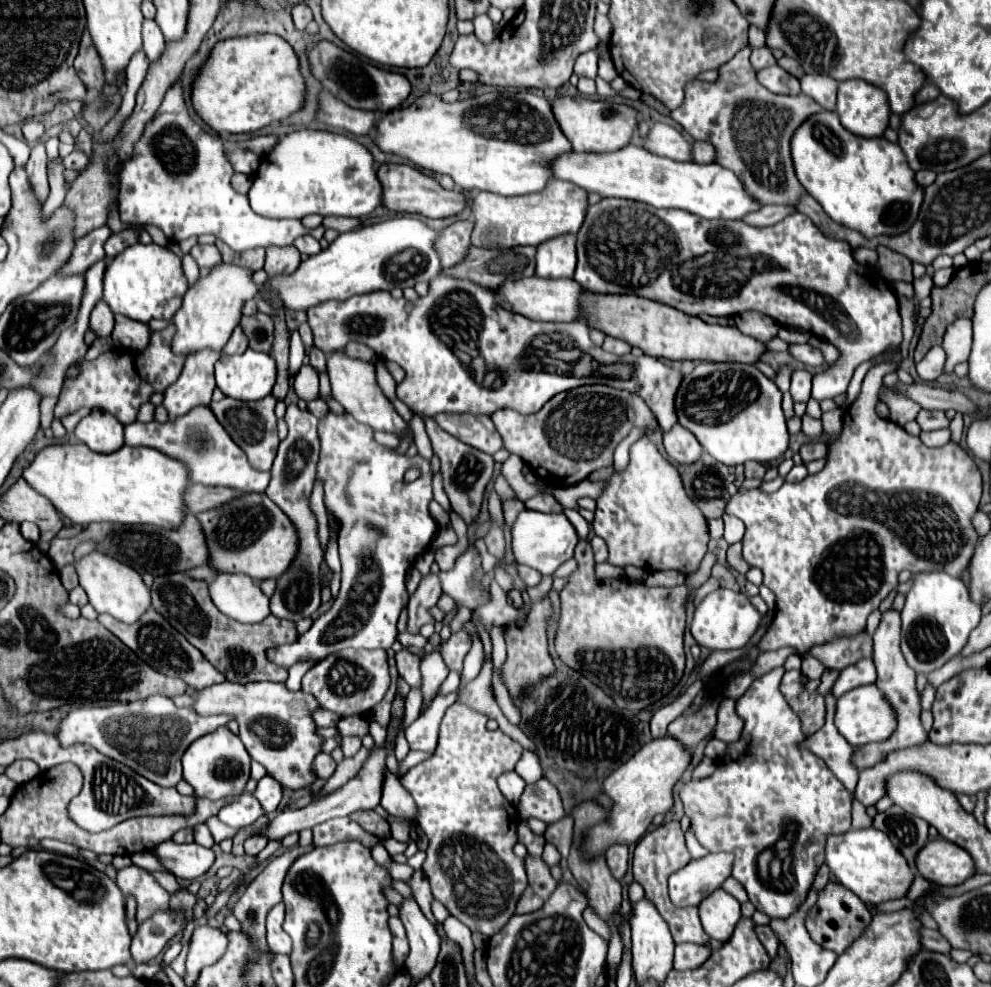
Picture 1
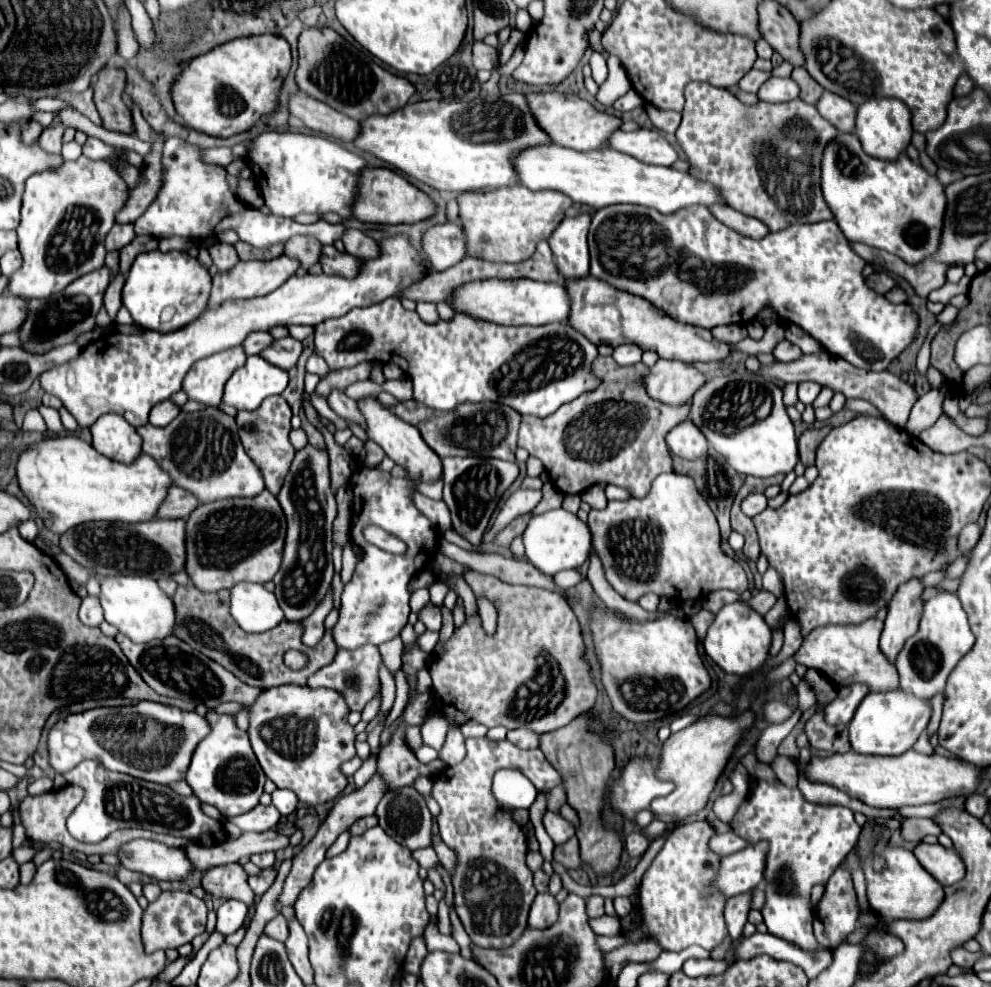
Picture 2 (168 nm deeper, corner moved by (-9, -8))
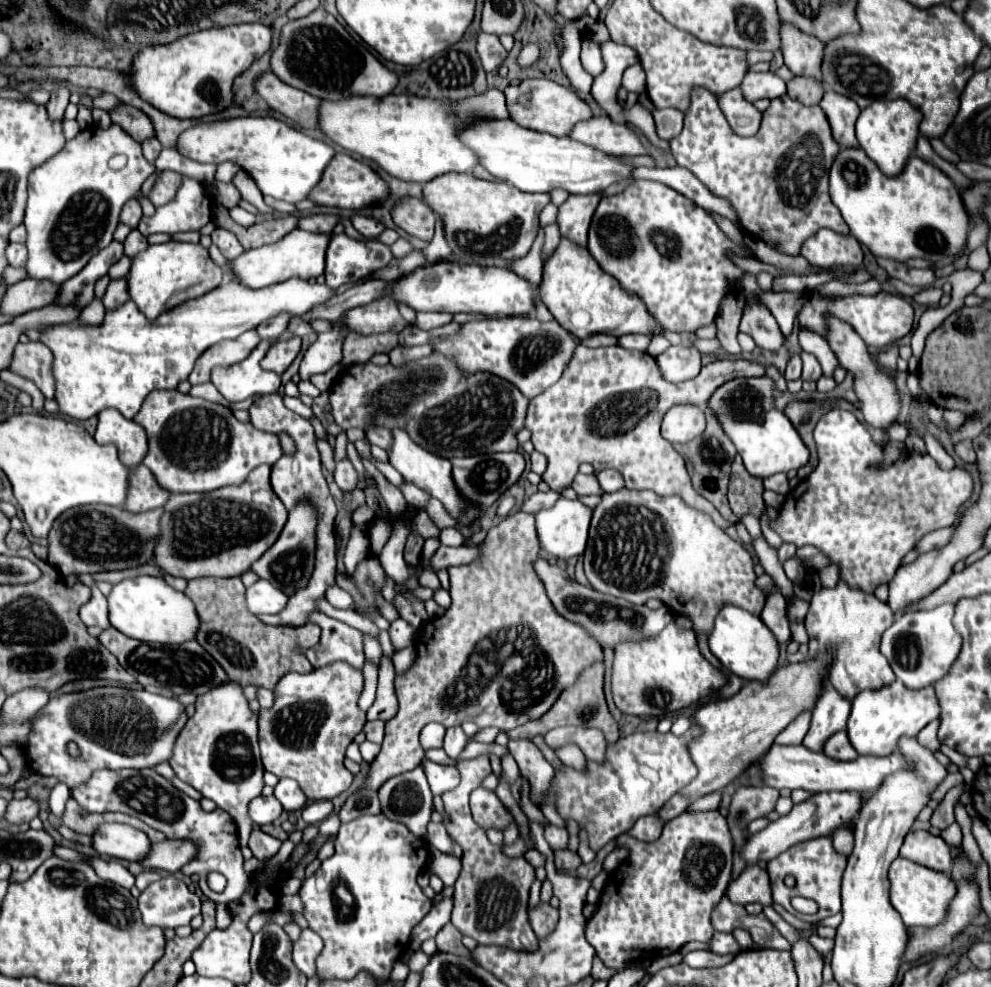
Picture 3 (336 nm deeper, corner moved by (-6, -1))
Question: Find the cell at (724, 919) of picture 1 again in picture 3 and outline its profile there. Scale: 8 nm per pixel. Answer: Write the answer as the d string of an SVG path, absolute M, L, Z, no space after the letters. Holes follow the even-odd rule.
M755 865L753 869L745 869L727 889L727 895L733 903L761 903L761 905L773 905L771 899L771 885L769 875L763 867Z

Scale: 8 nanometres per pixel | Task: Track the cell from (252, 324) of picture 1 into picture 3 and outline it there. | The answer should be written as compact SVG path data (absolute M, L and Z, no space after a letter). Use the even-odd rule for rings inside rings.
M293 337L293 339L287 341L287 343L277 343L277 345L273 345L273 347L267 351L267 355L265 355L263 361L261 361L261 367L283 375L285 369L287 369L287 367L293 363L293 359L297 357L299 349L301 349L301 337Z

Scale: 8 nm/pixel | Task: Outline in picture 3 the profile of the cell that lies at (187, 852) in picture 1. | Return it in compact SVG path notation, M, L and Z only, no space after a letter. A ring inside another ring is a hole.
M105 823L91 835L91 845L99 855L139 861L149 853L149 837L129 825Z

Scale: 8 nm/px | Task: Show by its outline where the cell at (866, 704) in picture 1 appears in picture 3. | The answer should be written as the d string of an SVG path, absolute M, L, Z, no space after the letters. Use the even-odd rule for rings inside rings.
M893 681L881 689L869 689L853 699L851 717L847 721L847 735L859 755L891 755L897 749L901 735L917 735L927 723L939 717L939 701L933 687L909 691L901 681Z

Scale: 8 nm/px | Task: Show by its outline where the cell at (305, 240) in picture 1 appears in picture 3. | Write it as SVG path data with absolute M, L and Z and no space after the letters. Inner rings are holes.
M333 235L327 249L325 285L337 289L383 269L391 259L389 245L381 241L357 241L347 235Z

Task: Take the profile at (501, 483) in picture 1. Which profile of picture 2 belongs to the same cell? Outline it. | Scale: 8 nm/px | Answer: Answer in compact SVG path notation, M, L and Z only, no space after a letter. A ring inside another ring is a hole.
M522 488L516 490L516 492L504 502L502 510L500 510L498 516L496 516L496 522L494 522L492 530L486 532L484 542L490 544L498 528L510 524L514 518L518 518L518 516L522 516L522 514L532 512L540 500L542 500L542 490L522 490Z

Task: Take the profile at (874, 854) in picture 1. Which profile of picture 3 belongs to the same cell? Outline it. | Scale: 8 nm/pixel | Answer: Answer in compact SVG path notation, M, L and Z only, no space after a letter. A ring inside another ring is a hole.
M897 857L889 867L889 881L891 881L891 905L899 911L905 927L933 927L945 921L945 913L949 909L949 901L957 895L957 883L949 873L933 871L921 867L913 861Z

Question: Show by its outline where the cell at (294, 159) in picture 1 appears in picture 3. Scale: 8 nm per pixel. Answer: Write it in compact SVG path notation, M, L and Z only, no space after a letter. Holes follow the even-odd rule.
M235 117L235 119L223 119L223 121L201 121L179 135L177 151L183 157L189 157L199 163L219 165L219 163L231 161L231 163L239 165L249 177L253 177L253 181L257 183L257 187L263 195L271 195L275 199L283 199L289 203L307 199L309 191L319 183L323 169L329 165L329 161L335 155L333 147L329 147L327 143L313 139L273 117Z

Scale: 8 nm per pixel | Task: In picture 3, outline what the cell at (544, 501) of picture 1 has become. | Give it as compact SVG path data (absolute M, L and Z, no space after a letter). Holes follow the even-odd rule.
M579 473L579 475L573 479L571 487L575 489L577 495L601 495L601 493L603 493L603 489L601 489L601 485L599 485L595 475Z

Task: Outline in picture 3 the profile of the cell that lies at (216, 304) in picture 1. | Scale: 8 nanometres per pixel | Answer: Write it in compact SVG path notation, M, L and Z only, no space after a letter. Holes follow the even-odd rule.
M295 229L293 233L285 235L281 241L273 245L265 245L259 249L245 251L241 257L233 259L233 269L241 277L241 281L251 289L263 289L275 283L289 281L293 277L301 277L303 281L319 279L325 269L325 249L331 241L331 233L305 233L303 229Z

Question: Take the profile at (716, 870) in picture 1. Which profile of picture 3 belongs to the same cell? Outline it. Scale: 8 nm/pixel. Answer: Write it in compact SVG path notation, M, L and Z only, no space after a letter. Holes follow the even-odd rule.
M827 791L827 793L815 793L811 795L807 801L795 805L787 815L779 817L777 821L771 821L763 831L755 833L749 837L749 841L743 847L743 859L747 861L747 865L755 865L757 861L769 861L773 857L777 857L779 853L787 851L789 847L801 843L801 841L809 841L821 835L829 835L835 829L839 829L841 825L853 823L859 809L861 809L863 797L859 793L851 793L851 791Z

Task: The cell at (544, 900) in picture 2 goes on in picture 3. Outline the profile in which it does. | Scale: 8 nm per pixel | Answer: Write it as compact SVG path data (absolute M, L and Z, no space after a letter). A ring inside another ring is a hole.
M539 903L537 909L531 909L529 911L529 921L531 921L531 927L537 935L537 939L545 939L547 933L551 933L559 921L559 913L557 909L553 909L549 903Z

